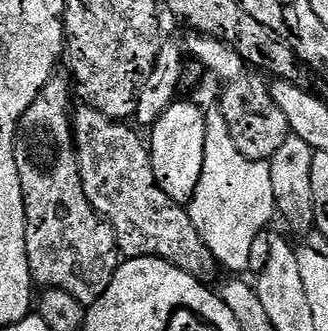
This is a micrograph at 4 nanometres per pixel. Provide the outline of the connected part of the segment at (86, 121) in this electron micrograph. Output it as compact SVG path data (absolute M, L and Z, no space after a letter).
M82 104L74 112L73 131L77 142L77 158L79 171L83 179L83 191L91 203L91 207L108 221L117 236L117 248L122 258L157 257L160 261L179 267L179 271L189 273L198 279L209 279L213 272L218 272L217 260L211 255L207 243L199 235L195 223L189 217L188 208L177 205L167 195L163 195L163 187L155 179L153 155L148 144L136 133L132 124L116 121L103 111L95 111L90 105Z

